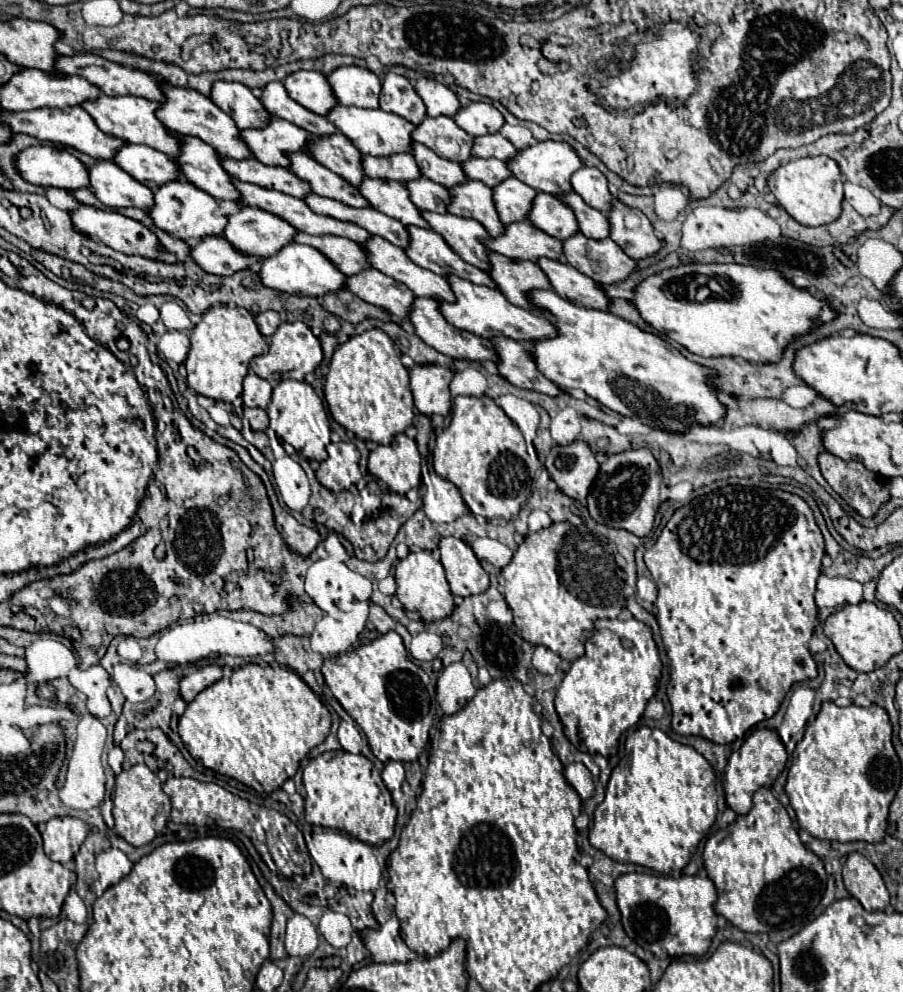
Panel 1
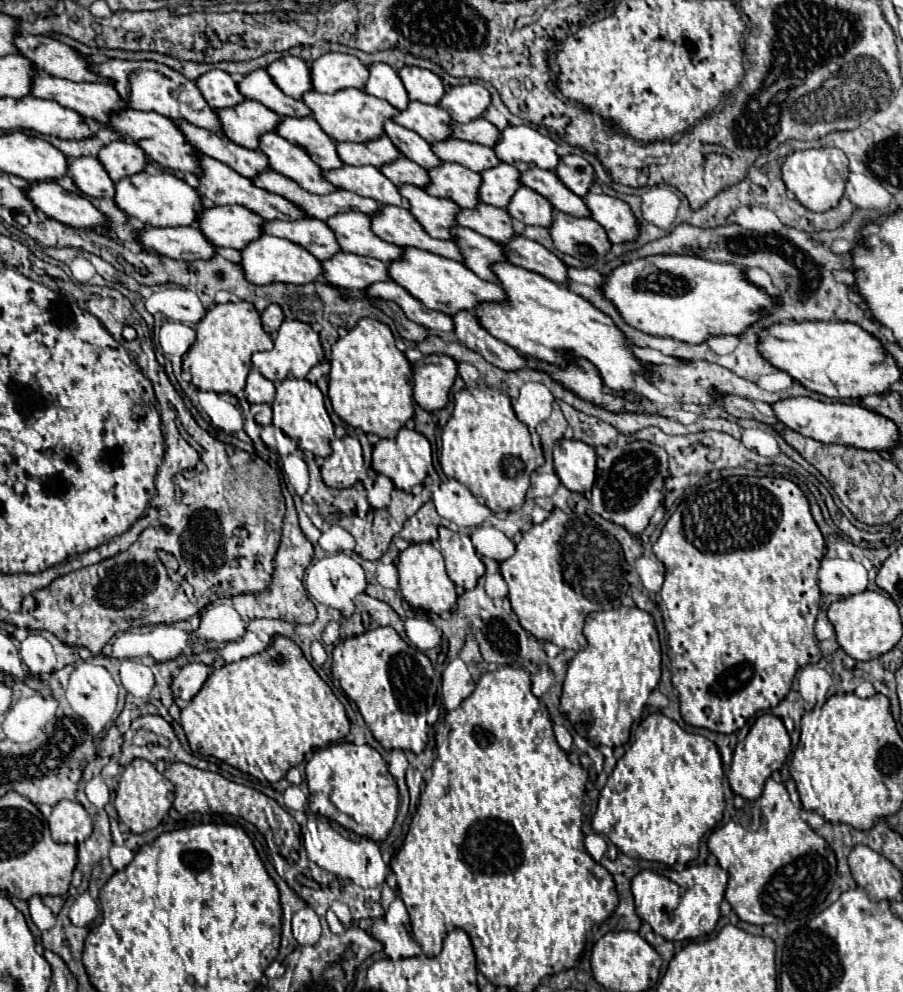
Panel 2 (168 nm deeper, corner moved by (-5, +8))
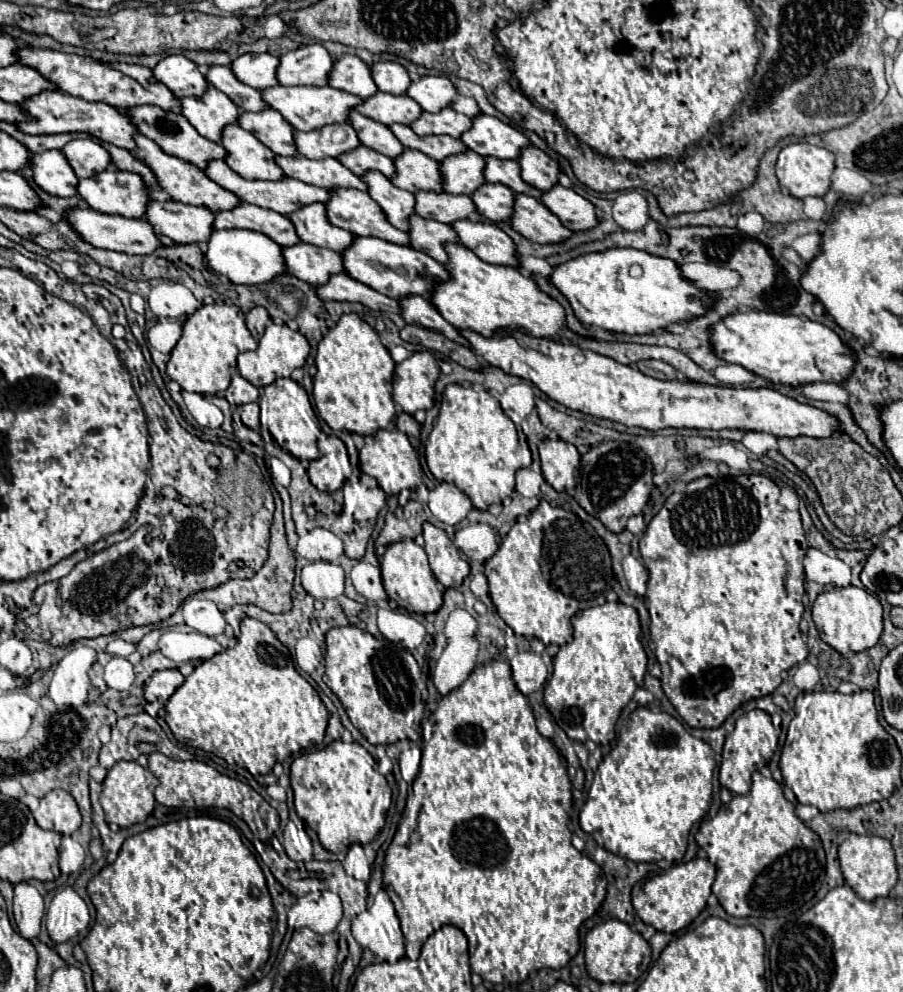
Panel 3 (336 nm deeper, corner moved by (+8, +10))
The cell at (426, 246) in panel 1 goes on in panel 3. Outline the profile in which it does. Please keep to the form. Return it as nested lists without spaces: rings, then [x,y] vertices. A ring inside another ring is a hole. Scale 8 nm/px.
[[[333,187],[329,189],[329,201],[325,203],[325,213],[331,225],[341,227],[353,235],[361,237],[379,237],[389,243],[409,245],[405,231],[395,229],[391,223],[385,223],[385,215],[365,191]]]

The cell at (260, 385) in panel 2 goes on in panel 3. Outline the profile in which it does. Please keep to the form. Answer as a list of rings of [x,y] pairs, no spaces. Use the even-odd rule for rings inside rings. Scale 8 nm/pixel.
[[[235,373],[231,377],[231,385],[229,385],[227,393],[225,393],[225,399],[229,403],[235,403],[235,405],[245,405],[245,403],[257,401],[259,399],[259,391],[247,379],[243,379],[239,373]]]

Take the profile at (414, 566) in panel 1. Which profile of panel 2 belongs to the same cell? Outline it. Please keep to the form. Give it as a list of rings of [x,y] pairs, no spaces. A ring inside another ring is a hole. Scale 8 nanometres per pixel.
[[[414,543],[398,557],[398,581],[400,581],[400,593],[414,609],[422,609],[426,613],[444,613],[450,611],[456,603],[456,589],[450,577],[446,575],[444,557],[432,543]]]

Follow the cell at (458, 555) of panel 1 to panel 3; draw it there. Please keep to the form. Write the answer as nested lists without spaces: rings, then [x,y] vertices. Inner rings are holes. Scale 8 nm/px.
[[[423,523],[425,551],[435,579],[443,587],[459,587],[469,575],[469,563],[461,557],[459,549],[447,537],[447,533],[431,523]]]

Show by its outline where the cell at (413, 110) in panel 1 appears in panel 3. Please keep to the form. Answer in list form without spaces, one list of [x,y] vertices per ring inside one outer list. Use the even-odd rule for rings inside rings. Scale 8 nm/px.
[[[343,55],[335,59],[329,73],[329,85],[361,99],[369,99],[369,95],[377,93],[377,87],[369,75],[369,65],[357,59],[357,55]]]

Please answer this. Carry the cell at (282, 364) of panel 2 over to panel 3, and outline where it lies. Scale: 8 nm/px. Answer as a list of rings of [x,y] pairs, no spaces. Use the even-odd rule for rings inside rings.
[[[271,323],[271,325],[265,327],[265,333],[263,333],[263,337],[259,341],[259,347],[255,351],[239,353],[237,369],[255,387],[265,387],[279,377],[291,377],[293,369],[305,365],[305,361],[309,357],[309,351],[311,351],[311,347],[299,331],[291,331],[287,325]]]

